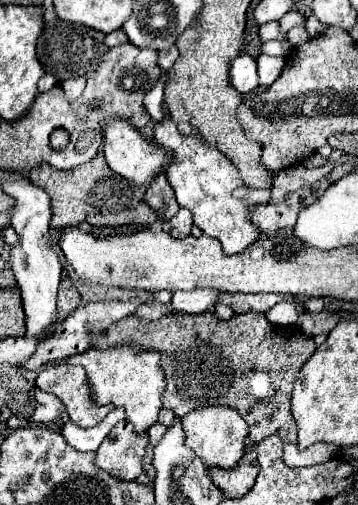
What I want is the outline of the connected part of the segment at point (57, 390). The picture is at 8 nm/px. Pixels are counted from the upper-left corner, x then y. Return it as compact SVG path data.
M54 363L38 373L36 385L60 397L68 409L70 419L80 427L98 425L114 409L114 405L98 405L92 399L88 375L76 365Z

